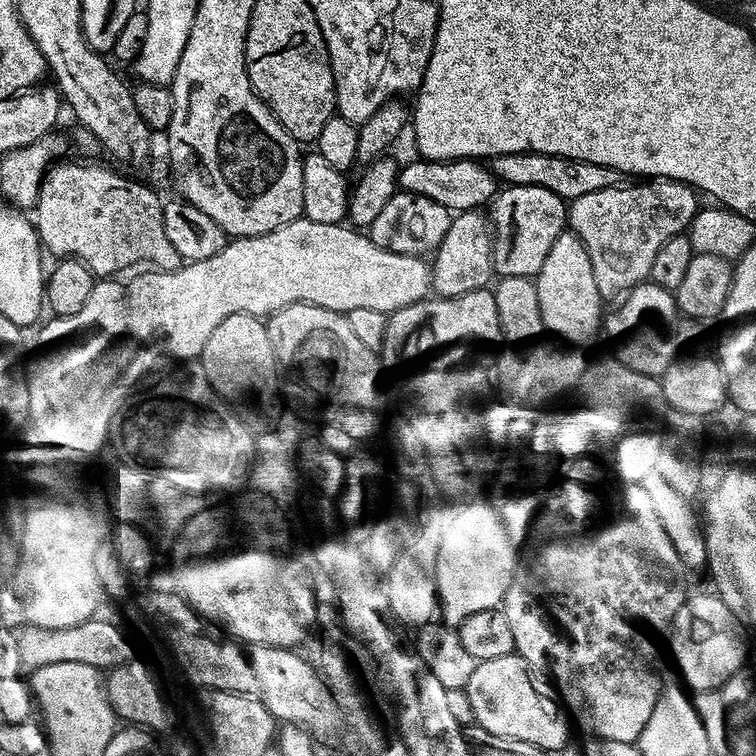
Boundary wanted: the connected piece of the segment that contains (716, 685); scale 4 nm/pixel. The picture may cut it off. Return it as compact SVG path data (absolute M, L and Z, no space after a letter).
M711 591L700 592L689 595L684 601L682 610L674 614L674 622L670 629L670 640L672 636L672 660L676 663L676 668L680 671L680 676L689 684L687 687L693 693L714 692L723 689L727 680L734 674L738 674L745 667L748 660L748 640L744 637L745 625L740 617L722 602L720 597Z

